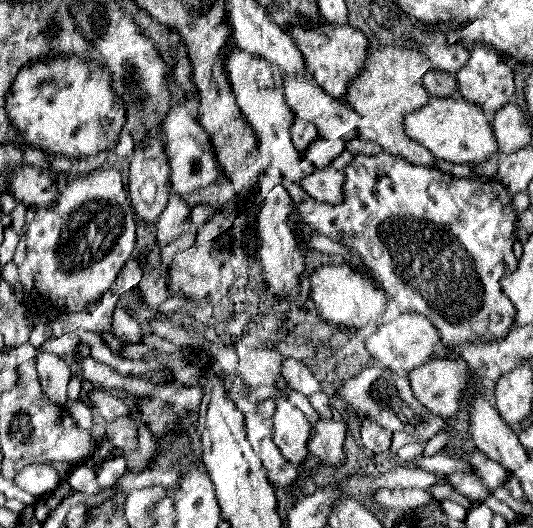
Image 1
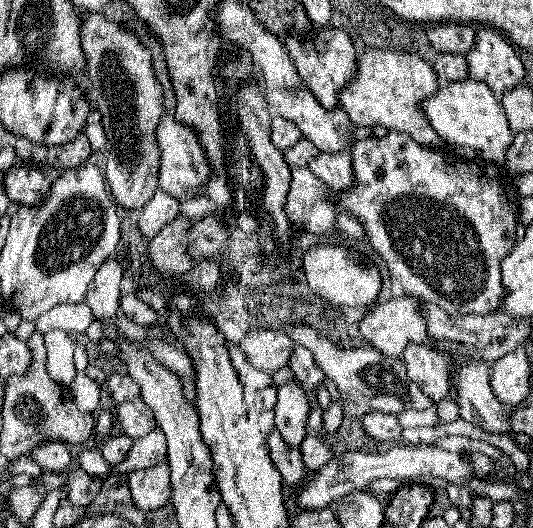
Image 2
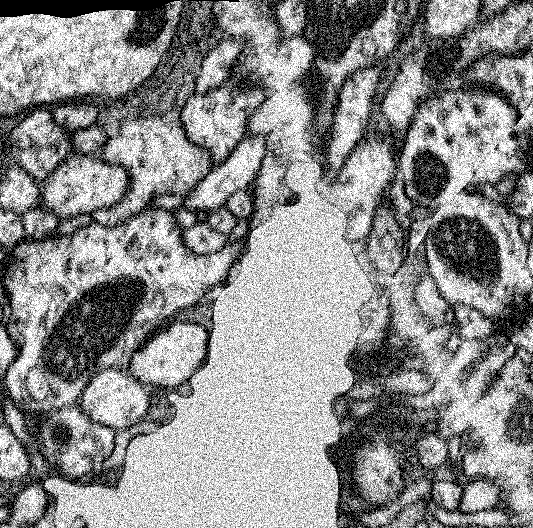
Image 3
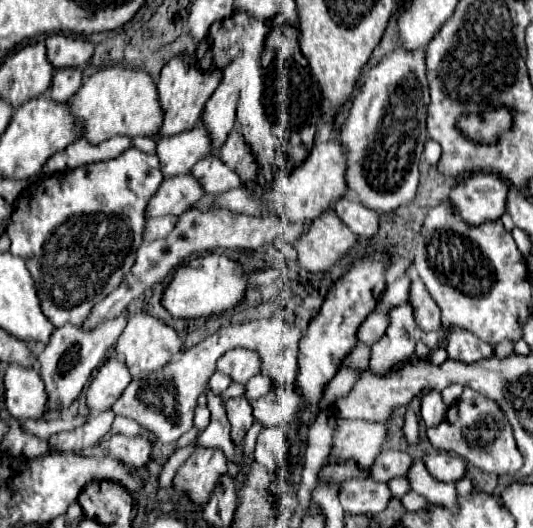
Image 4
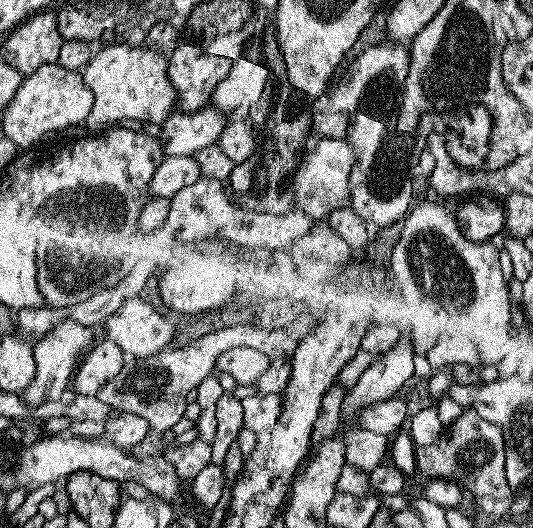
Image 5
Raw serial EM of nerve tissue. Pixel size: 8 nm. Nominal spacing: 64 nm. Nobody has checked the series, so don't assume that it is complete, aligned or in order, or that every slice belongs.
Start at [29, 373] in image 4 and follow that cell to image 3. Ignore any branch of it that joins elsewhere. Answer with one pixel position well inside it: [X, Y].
[8, 458]

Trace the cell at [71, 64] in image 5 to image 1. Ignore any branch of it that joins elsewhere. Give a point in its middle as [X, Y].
[438, 83]

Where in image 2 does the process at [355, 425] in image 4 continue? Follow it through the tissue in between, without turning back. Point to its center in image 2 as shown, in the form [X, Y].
[137, 420]

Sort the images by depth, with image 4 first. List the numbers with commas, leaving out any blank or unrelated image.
4, 5, 2, 1, 3

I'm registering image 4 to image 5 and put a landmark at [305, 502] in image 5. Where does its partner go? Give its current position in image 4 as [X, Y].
[321, 494]

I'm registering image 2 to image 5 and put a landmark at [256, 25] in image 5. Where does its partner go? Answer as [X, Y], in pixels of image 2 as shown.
[247, 26]

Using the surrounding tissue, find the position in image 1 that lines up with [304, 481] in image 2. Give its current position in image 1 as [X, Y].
[304, 501]

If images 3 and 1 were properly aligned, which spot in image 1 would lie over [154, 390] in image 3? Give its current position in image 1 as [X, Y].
[373, 331]

